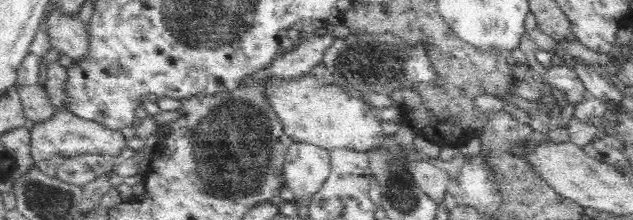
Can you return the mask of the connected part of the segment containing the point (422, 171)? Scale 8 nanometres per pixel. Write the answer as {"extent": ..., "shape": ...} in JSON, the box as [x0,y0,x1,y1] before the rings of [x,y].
{"extent":[405,160,447,201],"shape":[[[428,160],[405,161],[405,169],[411,174],[413,184],[425,192],[433,201],[444,201],[447,173]]]}

